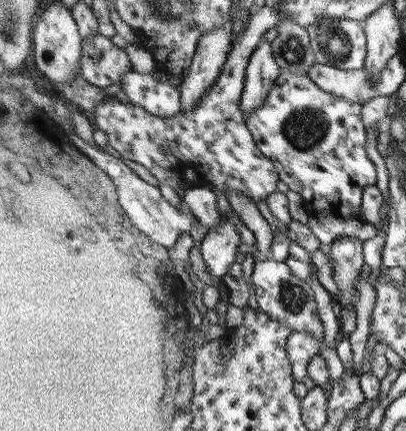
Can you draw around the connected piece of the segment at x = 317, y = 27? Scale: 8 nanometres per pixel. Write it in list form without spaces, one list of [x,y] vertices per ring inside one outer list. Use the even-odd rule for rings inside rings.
[[[324,18],[306,27],[310,36],[310,46],[318,64],[329,65],[350,71],[362,69],[367,59],[367,34],[359,20]]]

